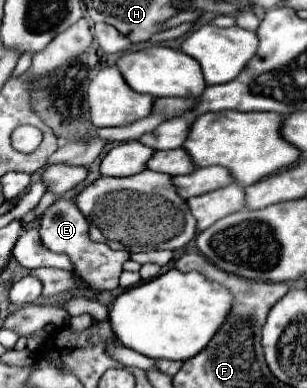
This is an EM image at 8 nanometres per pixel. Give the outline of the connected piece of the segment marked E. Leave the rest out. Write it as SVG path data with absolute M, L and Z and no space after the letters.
M58 198L46 208L46 212L40 218L40 238L48 250L58 252L58 254L60 252L68 254L78 274L82 276L84 282L88 282L92 290L104 292L104 290L118 288L122 264L130 258L130 254L126 250L112 250L108 244L92 242L88 238L88 220L84 218L84 214L80 212L80 208L76 206L72 198Z

